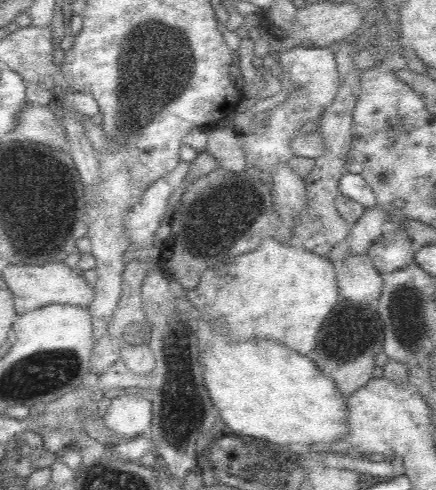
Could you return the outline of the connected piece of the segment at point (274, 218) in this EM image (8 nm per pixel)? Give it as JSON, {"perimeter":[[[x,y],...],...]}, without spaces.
{"perimeter":[[[218,168],[186,186],[182,200],[174,206],[174,214],[166,220],[166,232],[154,258],[168,278],[178,278],[184,290],[196,290],[208,268],[216,268],[220,262],[232,260],[232,256],[252,252],[266,238],[280,240],[282,244],[294,238],[292,228],[276,214],[272,190],[260,178]]]}

